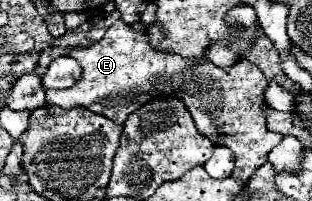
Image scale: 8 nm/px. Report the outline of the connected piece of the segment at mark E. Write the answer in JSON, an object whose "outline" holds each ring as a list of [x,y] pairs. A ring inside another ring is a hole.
{"outline":[[[122,19],[106,31],[102,41],[70,49],[68,55],[82,65],[82,77],[70,89],[46,91],[46,103],[50,105],[58,105],[62,109],[86,107],[122,125],[142,103],[154,99],[156,95],[176,93],[192,113],[198,131],[204,133],[214,145],[226,145],[232,149],[235,157],[232,177],[242,181],[248,181],[250,175],[266,163],[266,155],[282,141],[280,133],[268,131],[266,117],[260,111],[266,77],[246,59],[226,71],[220,71],[212,79],[212,61],[190,61],[174,53],[160,53],[148,45],[146,31],[134,31]],[[212,125],[220,131],[212,131]]]}

